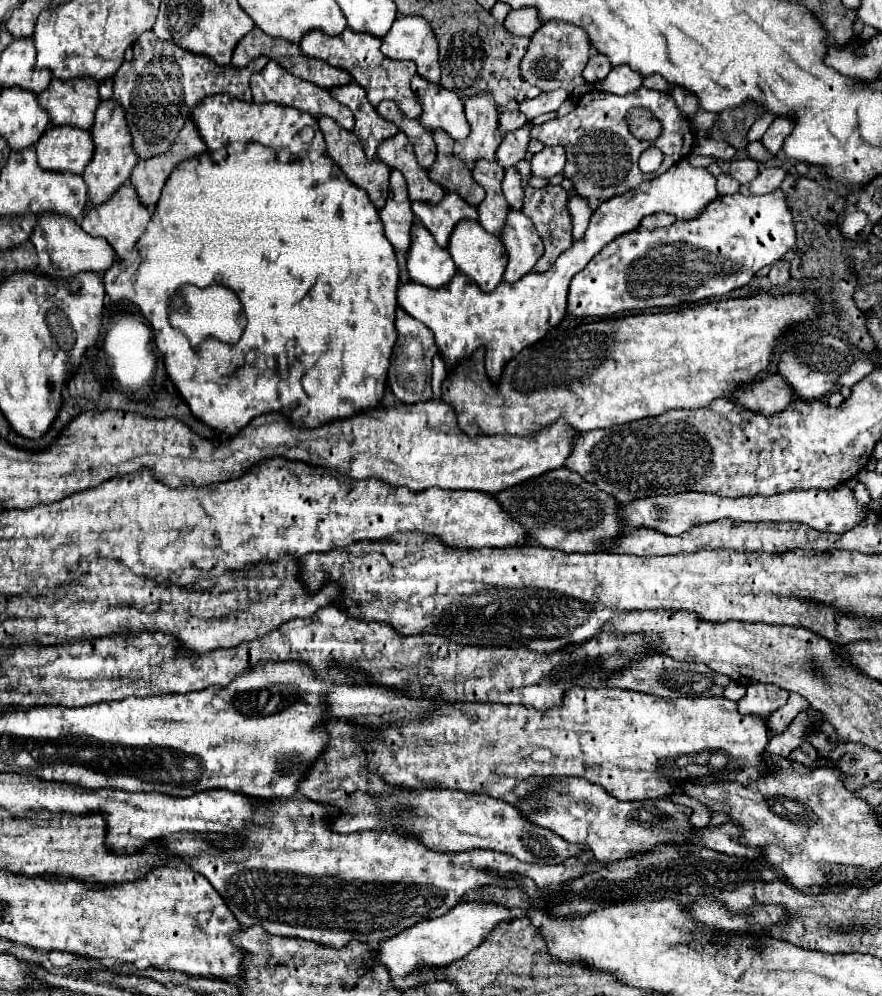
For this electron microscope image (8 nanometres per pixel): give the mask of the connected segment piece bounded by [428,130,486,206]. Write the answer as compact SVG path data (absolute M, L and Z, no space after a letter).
M440 130L434 132L434 142L438 146L438 158L434 166L428 170L430 178L440 184L446 192L454 192L460 198L464 198L472 206L480 206L484 200L484 190L478 186L472 178L470 168L464 162L458 162L452 154L454 140L448 134L442 134Z

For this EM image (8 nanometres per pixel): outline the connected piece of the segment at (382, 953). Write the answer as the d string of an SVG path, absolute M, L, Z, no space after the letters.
M460 902L444 916L438 916L434 920L418 922L412 928L402 930L394 938L388 938L378 944L378 948L372 950L372 964L364 964L362 972L372 970L372 966L384 966L390 972L390 978L394 976L410 976L418 974L424 966L428 968L444 968L456 960L462 960L470 950L476 948L502 920L510 920L508 908L502 906L488 906L478 902Z

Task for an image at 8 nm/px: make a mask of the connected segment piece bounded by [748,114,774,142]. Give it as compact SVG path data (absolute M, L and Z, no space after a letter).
M766 114L766 116L758 118L758 120L754 122L754 126L750 128L750 132L748 132L748 140L750 140L750 142L760 140L760 138L762 138L762 134L766 132L766 128L768 128L772 122L774 122L774 116L772 116L772 114Z

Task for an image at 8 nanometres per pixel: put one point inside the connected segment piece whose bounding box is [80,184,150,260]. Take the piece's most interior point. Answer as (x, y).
(122, 221)

